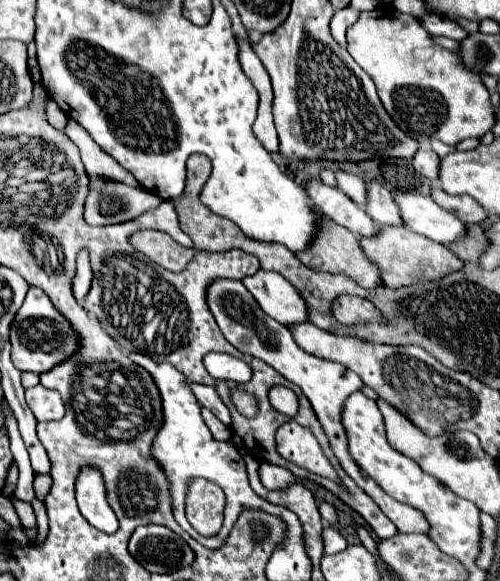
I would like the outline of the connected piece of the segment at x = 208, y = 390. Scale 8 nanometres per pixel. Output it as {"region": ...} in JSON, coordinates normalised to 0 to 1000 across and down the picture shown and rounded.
{"region":[[[382,659],[382,670],[386,670],[390,683],[398,687],[398,694],[402,694],[406,701],[414,701],[418,707],[426,707],[450,731],[462,735],[462,728],[466,728],[462,711],[458,711],[458,704],[454,704],[454,697],[442,690],[442,683],[434,680],[430,666],[414,666],[414,663],[390,663],[390,659]]]}

